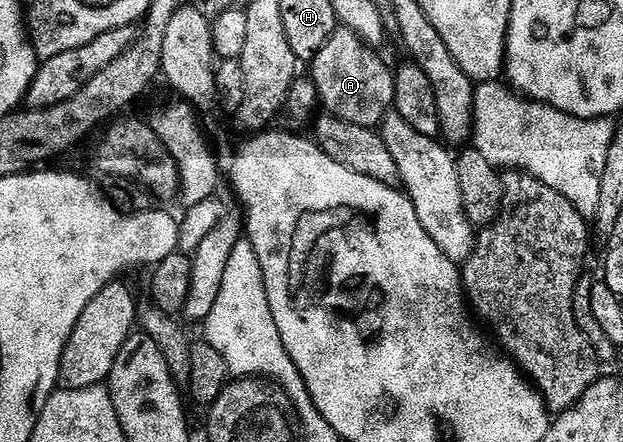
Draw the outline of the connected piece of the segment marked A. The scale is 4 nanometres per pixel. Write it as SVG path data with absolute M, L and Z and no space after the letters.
M336 27L325 47L317 51L309 63L309 79L319 92L318 104L324 105L328 114L357 127L382 126L383 118L392 112L395 104L395 74L392 66L387 66L375 53L378 52L352 29L342 27Z

